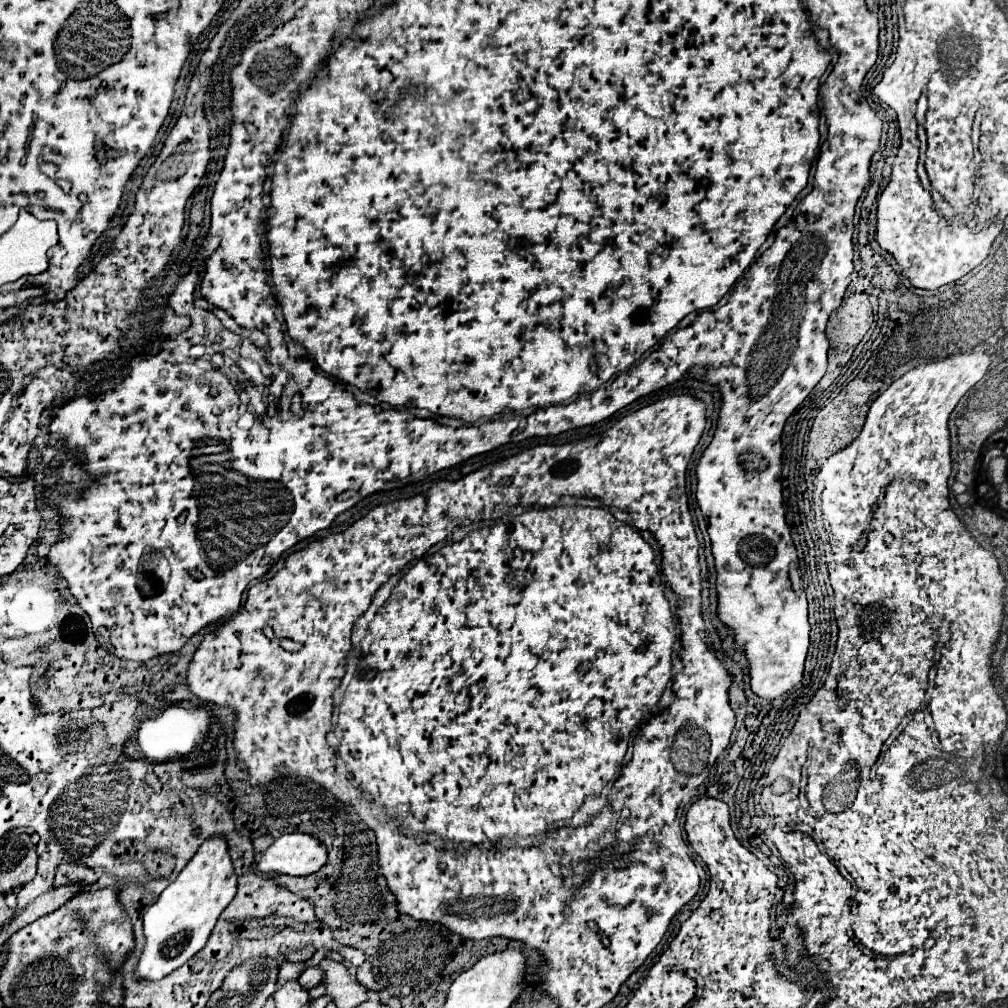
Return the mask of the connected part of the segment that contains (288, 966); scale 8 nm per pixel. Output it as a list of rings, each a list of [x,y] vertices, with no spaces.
[[[285,960],[281,964],[281,968],[279,968],[279,984],[285,984],[289,980],[297,980],[299,974],[301,974],[301,970],[303,970],[303,964],[295,964],[295,962]]]

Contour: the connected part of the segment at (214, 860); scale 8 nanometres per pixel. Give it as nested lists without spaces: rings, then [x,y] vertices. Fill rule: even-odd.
[[[209,838],[187,862],[179,876],[161,892],[161,896],[143,914],[145,948],[135,966],[135,980],[161,980],[189,958],[193,958],[209,940],[219,914],[229,906],[237,892],[237,878],[223,838]]]

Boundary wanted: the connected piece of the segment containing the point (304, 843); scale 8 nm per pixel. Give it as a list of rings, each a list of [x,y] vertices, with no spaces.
[[[301,832],[279,836],[257,862],[257,870],[265,874],[309,876],[327,862],[325,846]]]

